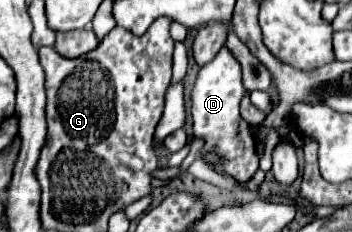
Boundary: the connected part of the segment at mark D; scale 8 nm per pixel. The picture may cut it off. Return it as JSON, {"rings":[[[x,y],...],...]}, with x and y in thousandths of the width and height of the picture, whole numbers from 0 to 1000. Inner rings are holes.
{"rings":[[[634,207],[622,233],[571,284],[560,353],[543,397],[543,491],[548,491],[548,586],[577,603],[565,672],[611,655],[622,698],[599,698],[599,724],[634,759],[656,759],[690,819],[702,784],[736,733],[736,672],[724,647],[724,578],[713,534],[702,534],[679,491],[679,440],[696,414],[685,362],[685,284],[662,233]]]}

